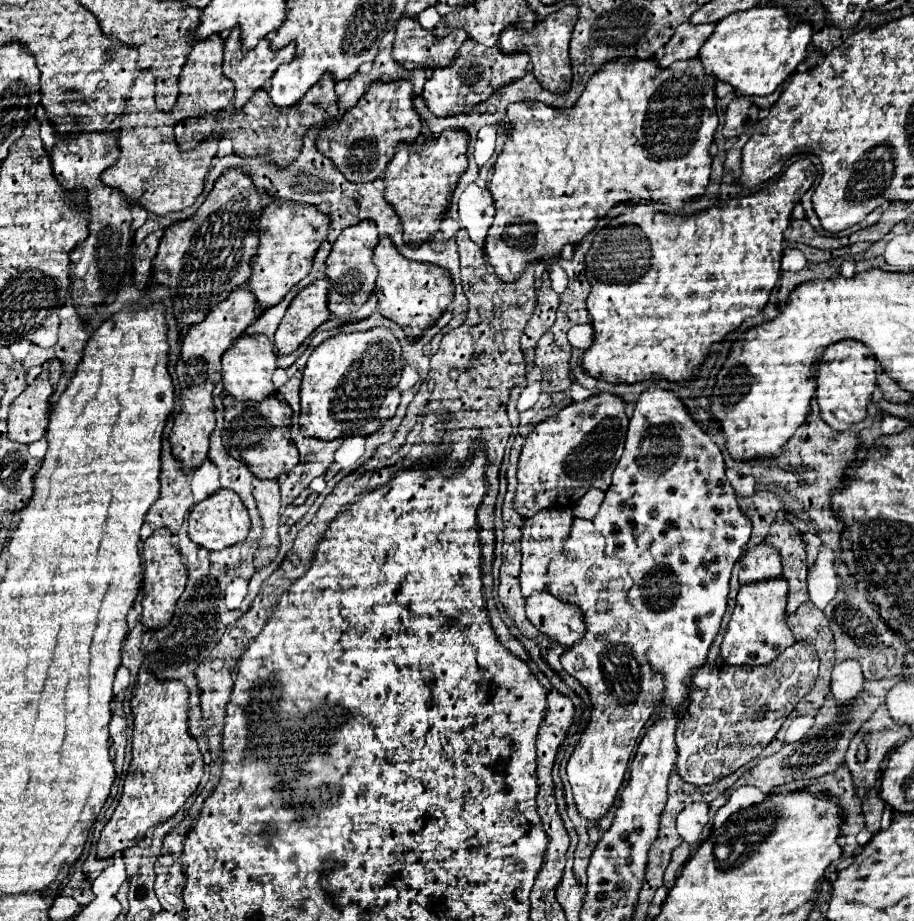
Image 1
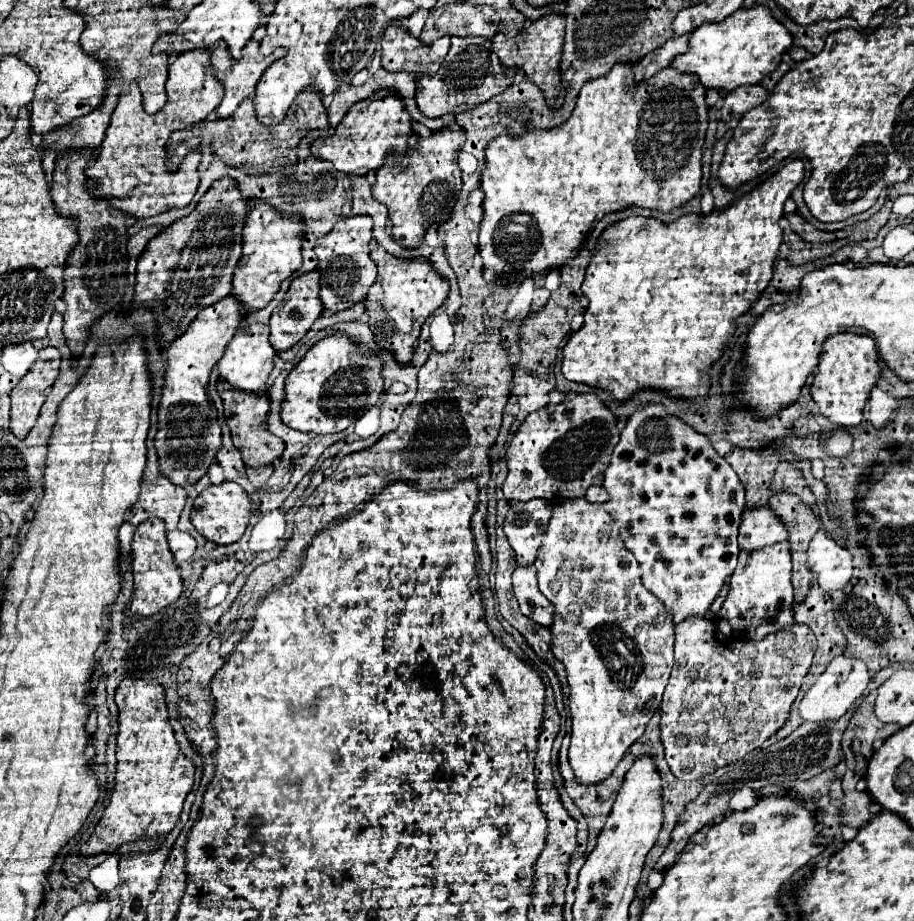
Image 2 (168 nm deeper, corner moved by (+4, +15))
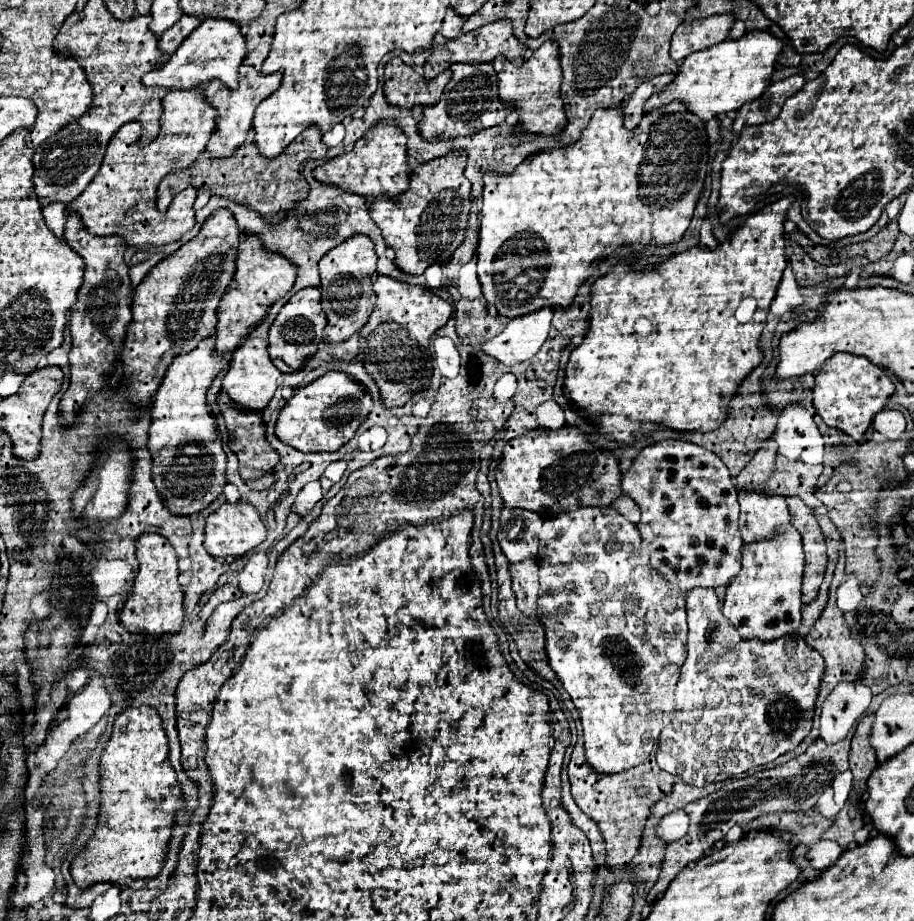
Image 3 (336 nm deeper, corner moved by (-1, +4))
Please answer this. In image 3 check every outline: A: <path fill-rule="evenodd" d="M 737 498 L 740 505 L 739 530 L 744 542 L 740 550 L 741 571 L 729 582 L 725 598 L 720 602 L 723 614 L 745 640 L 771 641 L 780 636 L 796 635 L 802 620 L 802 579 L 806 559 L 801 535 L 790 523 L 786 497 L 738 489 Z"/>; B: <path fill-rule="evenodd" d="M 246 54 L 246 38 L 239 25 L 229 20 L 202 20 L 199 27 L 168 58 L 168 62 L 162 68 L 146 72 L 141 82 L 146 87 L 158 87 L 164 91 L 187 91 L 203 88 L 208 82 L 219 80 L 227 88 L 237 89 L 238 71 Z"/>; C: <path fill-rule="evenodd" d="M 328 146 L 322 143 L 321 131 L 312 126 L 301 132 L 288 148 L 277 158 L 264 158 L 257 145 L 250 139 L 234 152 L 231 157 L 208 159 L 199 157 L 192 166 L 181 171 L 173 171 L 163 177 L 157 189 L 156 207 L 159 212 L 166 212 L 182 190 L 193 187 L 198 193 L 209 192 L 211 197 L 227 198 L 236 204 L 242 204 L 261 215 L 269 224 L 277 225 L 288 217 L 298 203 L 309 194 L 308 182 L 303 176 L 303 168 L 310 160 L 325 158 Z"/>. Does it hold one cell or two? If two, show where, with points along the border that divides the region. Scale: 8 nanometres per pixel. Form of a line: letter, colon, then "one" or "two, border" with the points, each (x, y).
A: two, border (789, 523), (779, 527), (769, 537), (744, 543)
B: one
C: one

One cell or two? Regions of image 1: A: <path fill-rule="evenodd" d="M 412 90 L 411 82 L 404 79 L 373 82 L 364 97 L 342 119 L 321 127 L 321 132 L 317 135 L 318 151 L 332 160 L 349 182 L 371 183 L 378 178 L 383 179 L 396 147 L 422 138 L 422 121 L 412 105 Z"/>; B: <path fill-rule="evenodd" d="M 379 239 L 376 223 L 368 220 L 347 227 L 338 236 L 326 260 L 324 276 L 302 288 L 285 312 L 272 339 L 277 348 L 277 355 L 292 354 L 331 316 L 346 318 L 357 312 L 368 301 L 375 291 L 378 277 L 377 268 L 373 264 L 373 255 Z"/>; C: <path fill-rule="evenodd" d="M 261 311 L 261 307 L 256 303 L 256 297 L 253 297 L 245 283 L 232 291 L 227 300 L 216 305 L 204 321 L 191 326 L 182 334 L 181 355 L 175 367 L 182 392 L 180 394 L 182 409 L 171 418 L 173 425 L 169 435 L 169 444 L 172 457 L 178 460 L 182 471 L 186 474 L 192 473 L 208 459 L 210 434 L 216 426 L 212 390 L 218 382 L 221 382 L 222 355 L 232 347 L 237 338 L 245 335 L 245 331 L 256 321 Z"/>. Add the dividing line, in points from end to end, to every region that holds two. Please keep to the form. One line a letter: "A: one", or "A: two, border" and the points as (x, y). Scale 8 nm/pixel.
A: one
B: two, border (324, 276), (328, 280), (326, 294), (327, 309), (332, 315)
C: one

